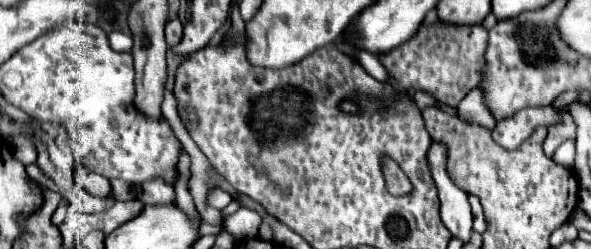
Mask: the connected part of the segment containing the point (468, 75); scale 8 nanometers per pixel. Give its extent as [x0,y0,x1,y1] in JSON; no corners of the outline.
[380,22,488,108]

